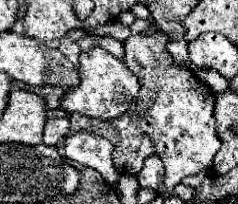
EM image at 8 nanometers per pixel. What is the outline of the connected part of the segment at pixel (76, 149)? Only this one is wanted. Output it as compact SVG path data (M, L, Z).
M80 130L68 136L64 142L64 152L68 160L74 160L78 164L98 170L108 184L116 184L120 176L112 166L112 158L110 158L112 150L114 146L106 138L86 132L86 130Z

